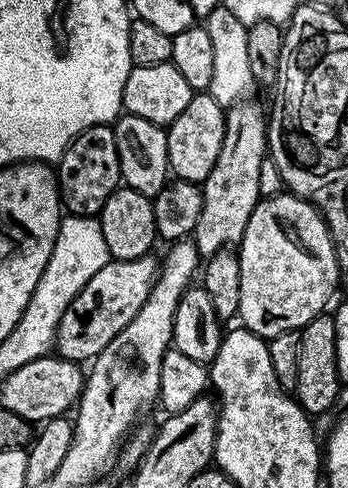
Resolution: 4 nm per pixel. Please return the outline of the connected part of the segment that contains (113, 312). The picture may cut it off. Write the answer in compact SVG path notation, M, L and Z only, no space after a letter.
M151 253L135 259L115 259L106 263L104 269L100 269L100 273L96 273L96 277L92 277L84 289L80 289L68 309L64 309L64 317L60 317L58 326L57 354L79 365L93 361L104 345L108 345L108 341L112 341L112 337L116 337L116 333L120 333L120 329L124 329L124 325L128 325L128 321L140 313L140 305L148 301L148 293L158 280L160 259L156 255Z

